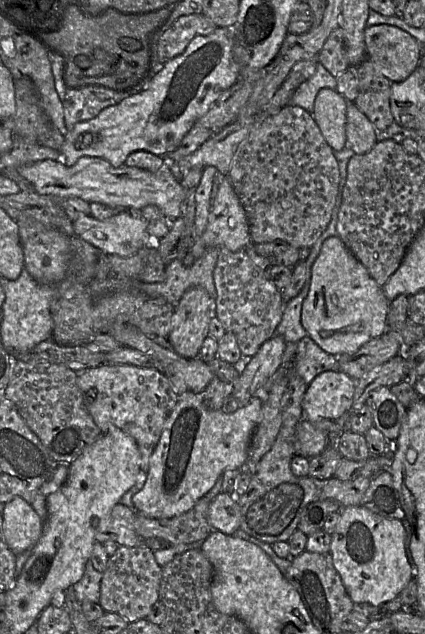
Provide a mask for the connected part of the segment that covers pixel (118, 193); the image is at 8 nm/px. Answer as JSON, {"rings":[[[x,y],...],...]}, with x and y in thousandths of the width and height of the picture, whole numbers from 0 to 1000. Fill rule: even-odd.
{"rings":[[[205,246],[191,248],[172,262],[111,251],[54,260],[42,271],[89,306],[136,314],[186,311],[209,320],[233,319],[282,333],[318,336],[346,323],[365,323],[400,349],[428,341],[431,319],[440,311],[440,301],[424,287],[426,279],[405,274],[391,252],[388,263],[367,271],[294,260],[268,263],[247,251]]]}

